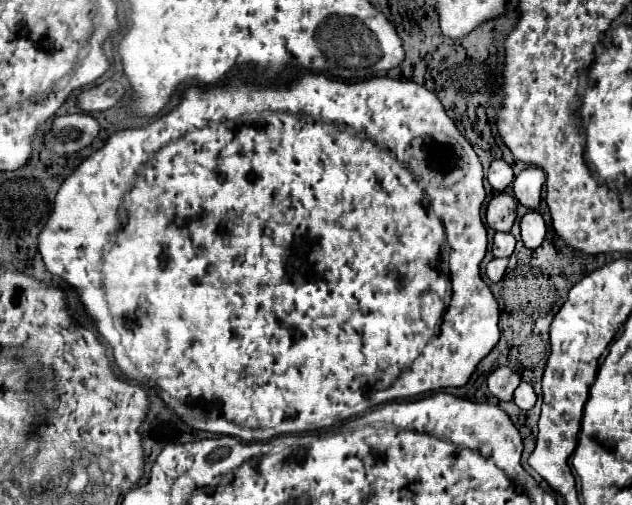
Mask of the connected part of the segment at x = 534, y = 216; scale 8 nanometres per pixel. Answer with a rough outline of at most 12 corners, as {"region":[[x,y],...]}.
{"region":[[537,210],[521,218],[523,244],[539,248],[547,232]]}

